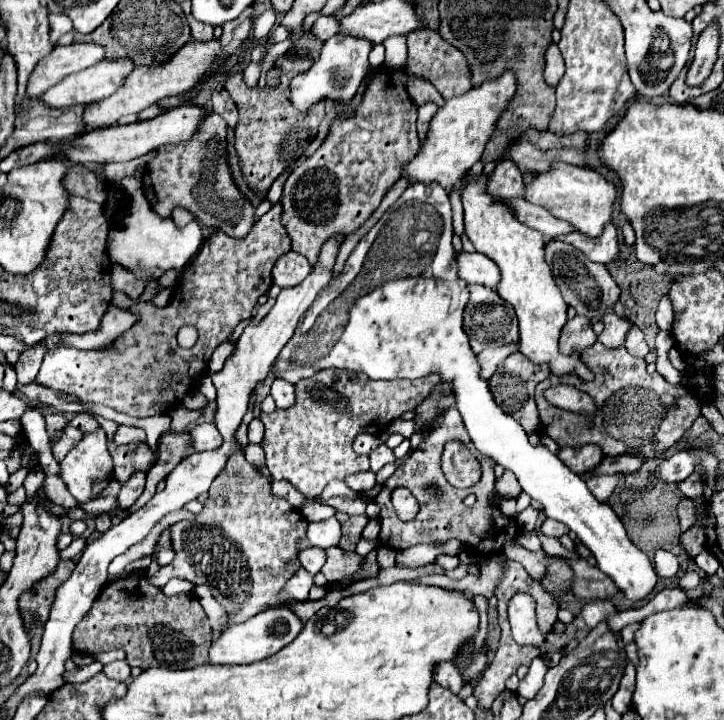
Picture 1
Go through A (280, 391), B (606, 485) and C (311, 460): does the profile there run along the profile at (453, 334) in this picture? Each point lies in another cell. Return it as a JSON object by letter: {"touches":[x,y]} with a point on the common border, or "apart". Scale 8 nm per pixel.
{"A":{"touches":[284,380]},"B":{"touches":[592,493]},"C":{"touches":[368,375]}}

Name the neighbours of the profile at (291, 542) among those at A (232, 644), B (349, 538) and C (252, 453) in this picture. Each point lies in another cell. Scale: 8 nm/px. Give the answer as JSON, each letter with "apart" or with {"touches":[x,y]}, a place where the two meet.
{"A":{"touches":[230,626]},"B":"apart","C":{"touches":[248,461]}}

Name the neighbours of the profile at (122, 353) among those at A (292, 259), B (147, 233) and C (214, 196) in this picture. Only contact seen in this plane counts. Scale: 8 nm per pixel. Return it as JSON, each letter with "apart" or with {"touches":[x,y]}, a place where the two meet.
{"A":{"touches":[275,262]},"B":{"touches":[193,256]},"C":{"touches":[232,235]}}

